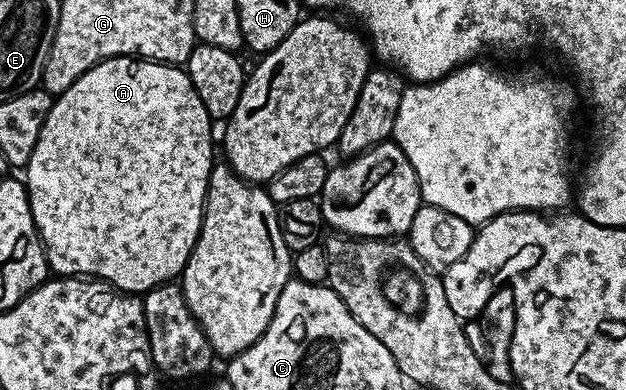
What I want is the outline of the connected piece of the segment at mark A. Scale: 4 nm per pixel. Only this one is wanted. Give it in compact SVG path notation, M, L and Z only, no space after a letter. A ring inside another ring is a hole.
M110 57L101 63L97 63L89 71L85 71L85 75L81 75L81 79L77 79L77 83L73 83L73 87L69 87L69 91L58 94L58 96L52 100L49 115L41 127L41 135L37 135L37 147L33 147L33 155L25 167L25 174L27 173L27 177L25 176L25 184L27 187L27 194L29 195L29 203L31 204L31 210L33 211L35 226L39 232L39 240L43 243L43 253L47 257L48 270L50 270L52 274L61 277L86 277L88 279L108 281L116 291L132 295L142 295L148 293L153 287L174 282L176 278L182 274L185 263L189 259L189 255L197 243L199 232L203 226L203 204L207 202L207 184L209 183L211 166L217 157L216 146L215 149L211 146L211 125L213 125L213 118L209 115L209 111L205 111L205 103L201 103L201 95L197 95L197 91L189 79L186 68L178 65L166 65L164 61L149 61L137 57Z

